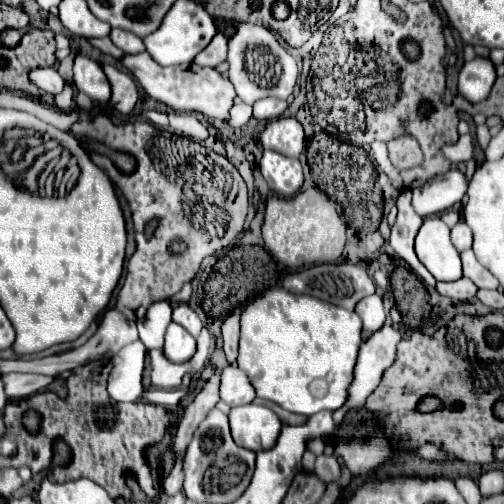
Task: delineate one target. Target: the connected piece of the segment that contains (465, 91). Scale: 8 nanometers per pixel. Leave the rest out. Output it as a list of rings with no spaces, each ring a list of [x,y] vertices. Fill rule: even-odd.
[[[474,58],[466,62],[458,74],[458,94],[462,94],[468,102],[476,104],[488,98],[494,82],[494,64],[488,58]]]

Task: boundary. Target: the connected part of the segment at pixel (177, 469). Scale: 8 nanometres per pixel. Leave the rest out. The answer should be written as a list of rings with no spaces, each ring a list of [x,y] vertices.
[[[178,460],[172,468],[172,472],[166,476],[162,488],[168,496],[174,496],[178,492],[182,492],[182,480],[184,480],[184,472],[182,472],[182,460]]]

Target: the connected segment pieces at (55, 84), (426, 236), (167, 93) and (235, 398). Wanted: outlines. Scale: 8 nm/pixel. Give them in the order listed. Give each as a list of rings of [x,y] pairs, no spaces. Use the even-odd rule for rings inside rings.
[[[34,68],[30,72],[30,80],[32,84],[36,84],[40,90],[50,92],[50,94],[58,94],[64,88],[64,80],[62,76],[56,72],[56,68]]]
[[[440,216],[424,218],[416,236],[416,256],[436,280],[452,282],[462,278],[460,254],[450,242],[450,228]]]
[[[148,52],[140,54],[124,54],[122,64],[134,74],[134,78],[140,82],[140,86],[146,90],[148,96],[152,96],[158,102],[164,102],[176,112],[200,112],[208,118],[228,120],[228,110],[234,104],[236,92],[228,78],[224,78],[214,68],[194,68],[188,70],[174,68],[174,66],[160,66],[152,60]]]
[[[228,364],[222,372],[222,382],[220,382],[220,398],[228,406],[240,406],[248,404],[256,398],[256,392],[248,380],[248,376],[236,366]]]

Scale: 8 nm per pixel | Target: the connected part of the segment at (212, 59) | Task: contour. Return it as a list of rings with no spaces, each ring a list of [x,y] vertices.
[[[216,34],[212,38],[212,42],[200,52],[200,56],[194,58],[194,64],[198,66],[216,66],[220,62],[226,60],[226,52],[228,52],[228,38],[224,34]]]

